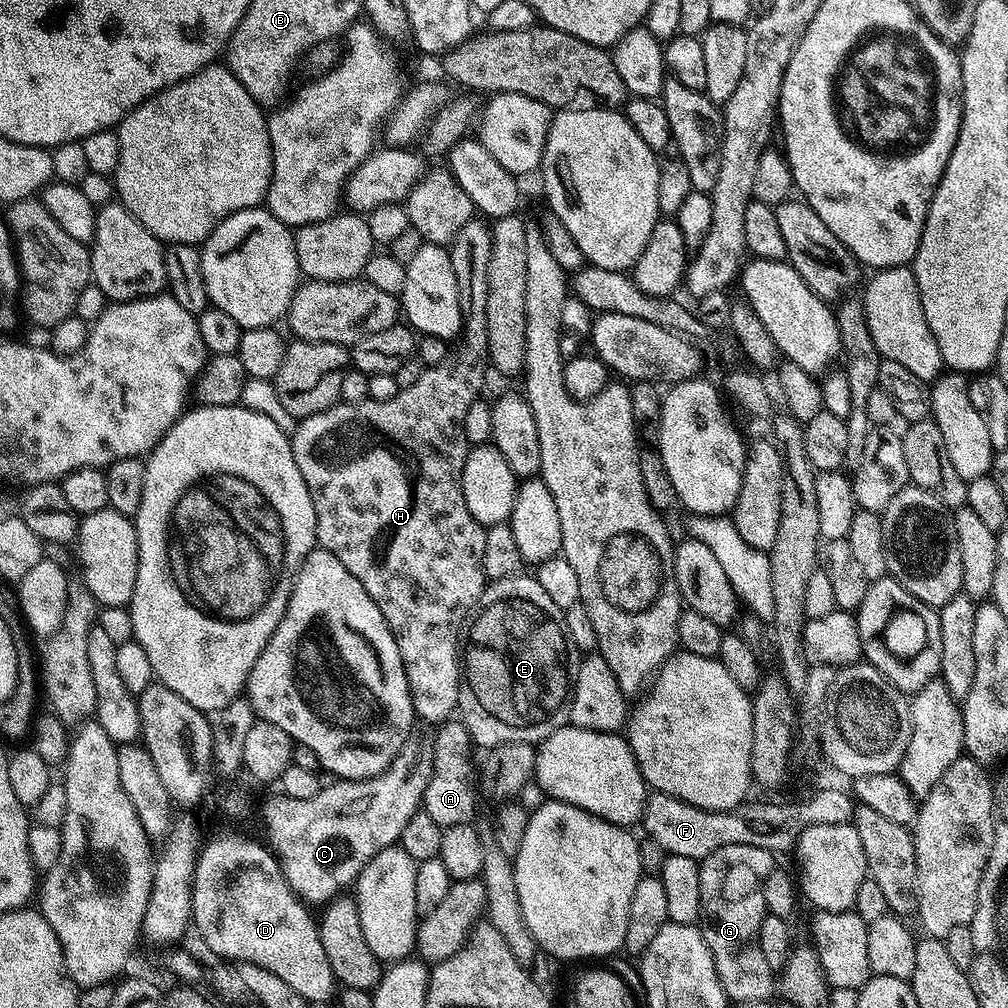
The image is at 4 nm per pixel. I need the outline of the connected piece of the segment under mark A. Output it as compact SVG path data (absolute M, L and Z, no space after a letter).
M452 718L447 722L439 725L435 729L436 737L434 738L434 766L430 774L430 782L426 786L426 794L422 811L430 814L430 818L434 818L434 822L438 822L440 828L446 829L450 826L458 826L459 824L473 823L476 816L476 796L478 797L478 776L474 771L474 760L472 764L472 751L474 745L468 736L463 724L459 719Z

